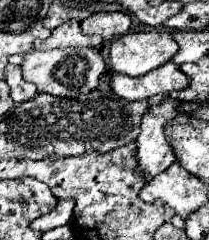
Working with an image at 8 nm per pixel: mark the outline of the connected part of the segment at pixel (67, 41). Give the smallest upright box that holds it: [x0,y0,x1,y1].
[34,20,102,50]

